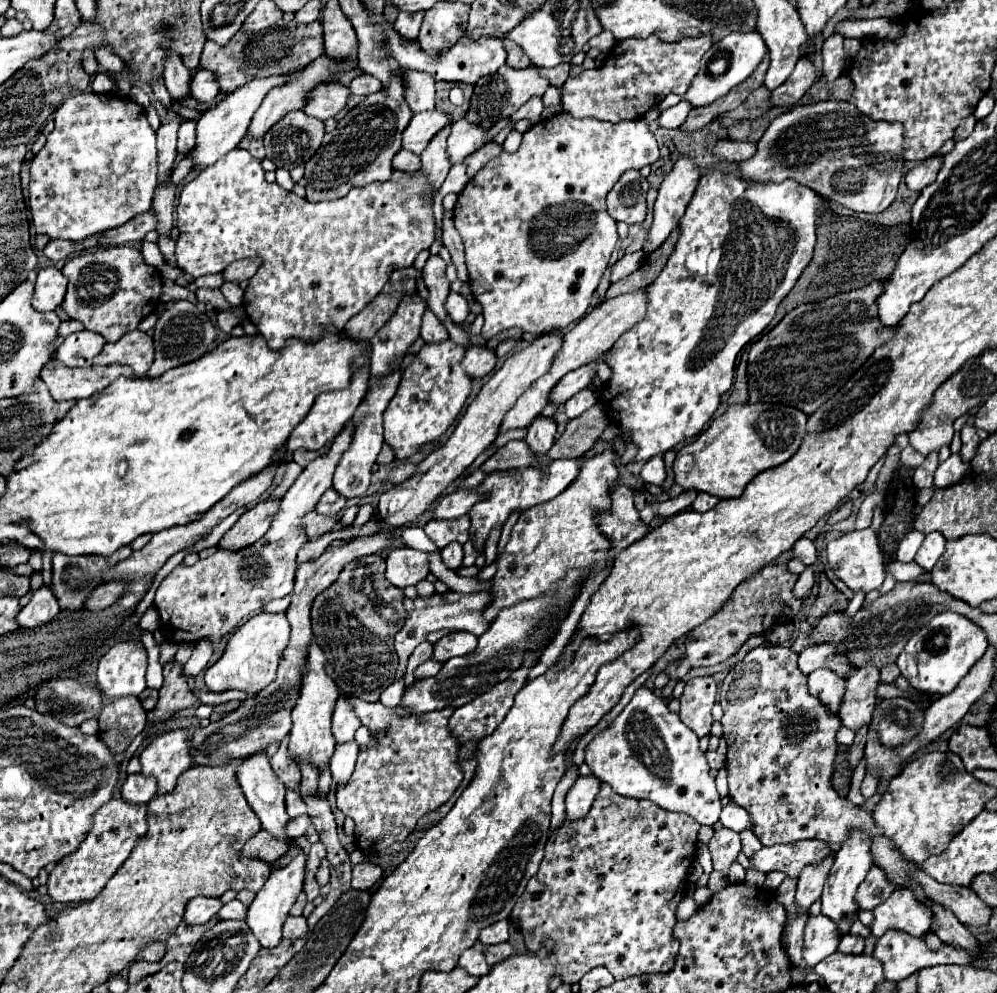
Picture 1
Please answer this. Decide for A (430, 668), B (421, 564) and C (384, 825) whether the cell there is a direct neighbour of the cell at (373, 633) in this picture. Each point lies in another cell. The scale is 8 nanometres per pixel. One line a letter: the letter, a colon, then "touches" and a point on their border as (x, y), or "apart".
A: apart
B: touches (385, 577)
C: touches (363, 699)

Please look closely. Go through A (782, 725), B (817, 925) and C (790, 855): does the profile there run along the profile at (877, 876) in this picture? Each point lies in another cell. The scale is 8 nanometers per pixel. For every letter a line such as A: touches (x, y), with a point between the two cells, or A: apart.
A: touches (885, 875)
B: apart
C: apart

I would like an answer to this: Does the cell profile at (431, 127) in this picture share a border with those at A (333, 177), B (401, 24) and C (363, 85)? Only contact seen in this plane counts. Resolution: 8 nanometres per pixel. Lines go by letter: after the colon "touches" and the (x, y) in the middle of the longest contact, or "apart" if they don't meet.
A: touches (404, 131)
B: apart
C: apart

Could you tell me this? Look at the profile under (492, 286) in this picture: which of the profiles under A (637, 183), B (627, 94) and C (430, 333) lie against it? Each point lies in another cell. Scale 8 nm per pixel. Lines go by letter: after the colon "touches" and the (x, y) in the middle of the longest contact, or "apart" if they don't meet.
A: touches (611, 189)
B: touches (599, 119)
C: apart

